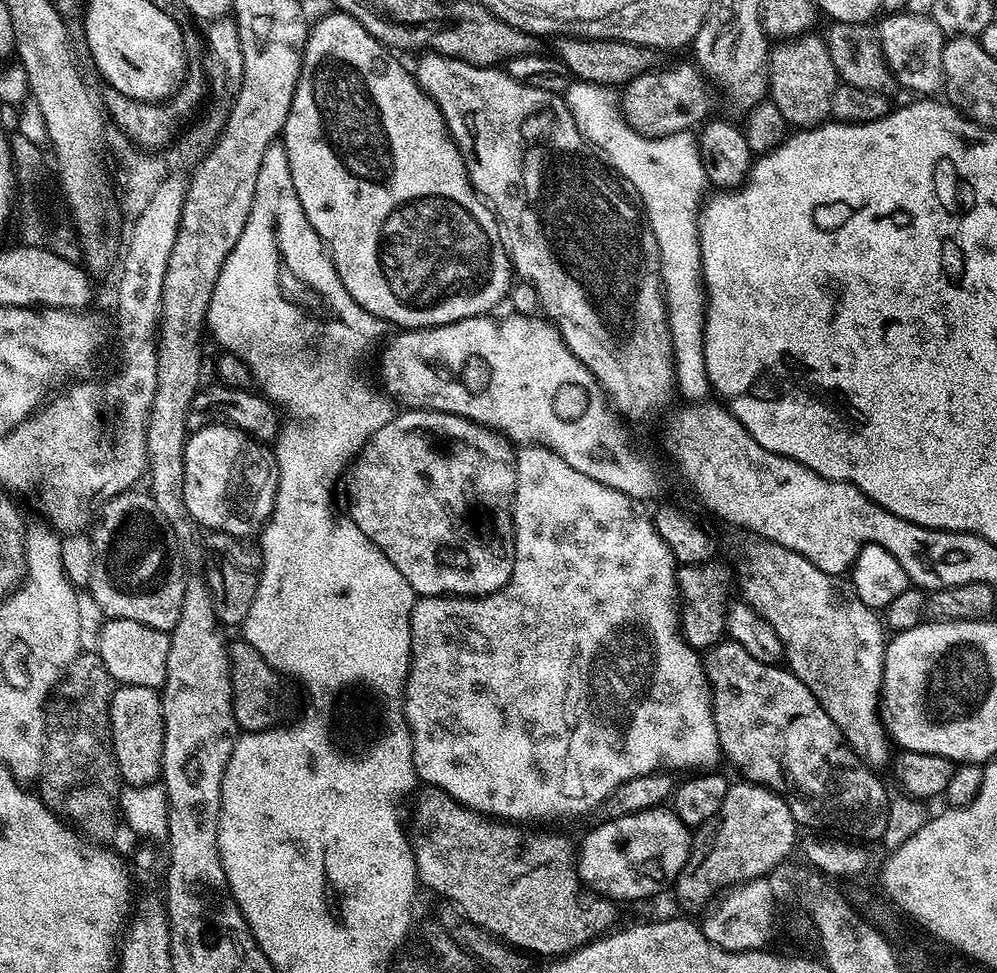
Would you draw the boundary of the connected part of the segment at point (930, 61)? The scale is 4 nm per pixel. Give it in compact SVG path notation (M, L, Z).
M907 10L884 16L878 27L880 49L899 87L909 88L916 94L936 94L945 87L943 50L946 34L932 21L931 15L916 15Z

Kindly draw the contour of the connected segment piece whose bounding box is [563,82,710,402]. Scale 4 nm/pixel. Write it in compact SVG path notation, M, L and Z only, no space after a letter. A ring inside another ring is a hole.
M576 82L571 85L571 88L563 93L564 101L568 103L568 109L570 114L574 118L574 122L578 126L578 130L584 133L584 139L589 144L593 144L596 147L597 152L608 161L612 167L618 170L618 174L622 174L630 183L634 186L634 190L638 190L640 195L640 202L644 206L644 215L648 221L648 225L652 228L654 238L658 242L658 250L660 251L660 279L662 281L662 287L664 290L664 306L668 309L668 329L672 335L672 358L674 361L674 367L676 370L676 379L674 381L675 387L678 392L681 392L685 396L685 401L694 402L703 399L707 392L710 392L710 385L708 382L708 371L706 370L706 358L704 357L704 325L706 323L706 289L704 286L704 267L702 266L702 258L700 257L700 215L702 212L702 201L705 199L704 188L706 189L706 181L704 179L704 167L700 161L700 145L697 137L693 135L691 131L687 132L675 132L669 136L654 136L647 137L642 134L638 134L627 123L625 123L623 117L618 115L618 100L607 87L600 87L597 84Z

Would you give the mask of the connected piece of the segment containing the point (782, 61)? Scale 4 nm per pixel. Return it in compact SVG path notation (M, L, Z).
M816 34L797 36L796 39L780 42L771 49L768 65L768 91L770 103L781 111L782 118L788 126L796 130L807 130L817 127L831 117L831 99L838 85L836 67L828 53L828 45Z

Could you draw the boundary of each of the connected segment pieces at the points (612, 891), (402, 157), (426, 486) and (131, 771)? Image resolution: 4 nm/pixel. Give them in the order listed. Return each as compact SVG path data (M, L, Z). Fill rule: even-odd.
M661 806L658 808L647 808L633 816L626 818L618 818L617 820L606 820L595 825L597 828L593 832L588 832L584 836L584 841L578 844L578 875L585 885L597 896L603 896L613 902L621 902L620 900L644 900L647 896L656 896L664 887L675 885L678 874L682 870L682 866L686 866L688 855L692 852L692 842L694 839L693 833L688 829L681 820L676 816L676 813L669 810L667 807Z
M337 10L329 13L329 16L324 16L317 24L315 21L311 25L308 43L304 45L304 61L294 102L284 123L282 143L298 202L302 202L302 210L310 226L314 226L316 233L327 244L328 253L332 255L334 266L338 270L338 278L342 278L342 286L346 286L350 298L354 298L358 306L389 325L397 324L397 329L400 330L437 328L443 324L453 324L462 318L491 313L495 304L505 303L514 284L512 257L508 255L508 248L500 236L500 222L496 213L470 182L464 156L448 132L444 115L436 103L420 89L415 75L409 69L407 72L387 47L372 38L353 17Z
M404 410L401 416L400 413L393 415L392 420L386 422L386 426L382 426L382 430L378 430L368 439L364 449L361 450L351 467L347 469L347 515L352 517L352 521L356 523L358 530L362 530L362 534L366 534L366 538L370 538L374 542L374 546L378 546L378 550L382 550L382 554L386 554L386 558L390 558L390 562L394 562L394 570L398 570L398 574L402 574L402 578L406 578L406 582L410 582L412 591L416 593L417 597L488 596L491 592L496 592L499 588L505 588L508 585L508 580L512 576L512 553L508 550L505 550L505 552L483 552L480 549L479 538L474 533L468 532L468 523L479 512L489 512L496 519L497 538L508 541L513 539L514 533L510 509L512 507L512 495L516 493L516 453L517 449L507 435L494 427L488 427L478 421L467 420L458 414L430 412L427 410Z
M125 684L112 694L112 754L116 757L116 769L125 785L141 788L161 779L164 766L164 715L160 712L161 697L157 689Z

